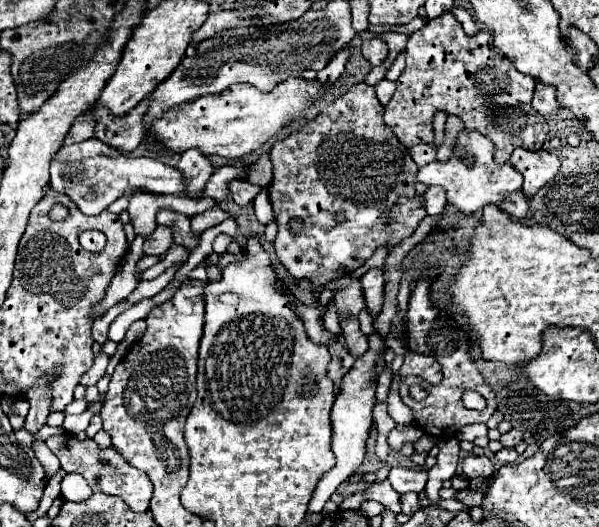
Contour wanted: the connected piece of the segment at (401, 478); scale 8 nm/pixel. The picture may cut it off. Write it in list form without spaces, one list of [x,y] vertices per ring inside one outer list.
[[[393,467],[389,473],[389,481],[397,493],[407,493],[407,491],[423,491],[427,483],[427,471],[415,471],[407,467]]]

